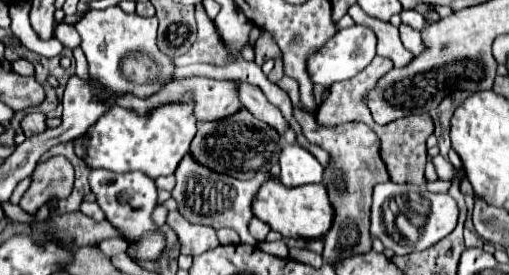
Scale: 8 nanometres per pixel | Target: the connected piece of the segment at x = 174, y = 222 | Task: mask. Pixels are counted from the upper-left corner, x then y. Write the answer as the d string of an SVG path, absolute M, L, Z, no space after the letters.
M169 212L167 224L177 232L179 242L181 242L181 254L187 256L197 256L203 254L211 248L217 248L217 234L213 228L203 226L203 224L191 224L185 220L179 212Z

